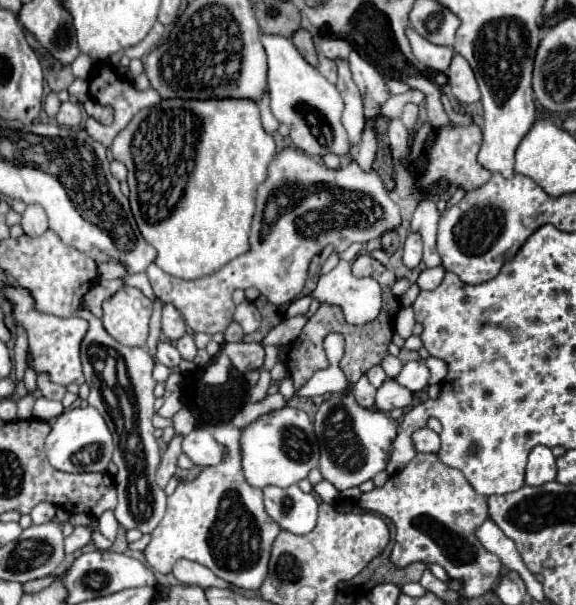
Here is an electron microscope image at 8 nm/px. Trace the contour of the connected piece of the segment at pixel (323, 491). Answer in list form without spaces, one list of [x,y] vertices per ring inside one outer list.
[[[321,481],[319,485],[313,487],[313,491],[321,497],[323,503],[333,503],[339,497],[339,491],[329,483],[329,481]]]

